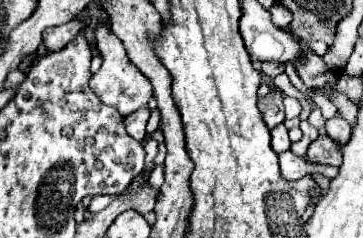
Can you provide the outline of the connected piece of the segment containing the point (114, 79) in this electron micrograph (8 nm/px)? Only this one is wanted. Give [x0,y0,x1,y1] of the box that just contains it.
[89,20,153,116]

